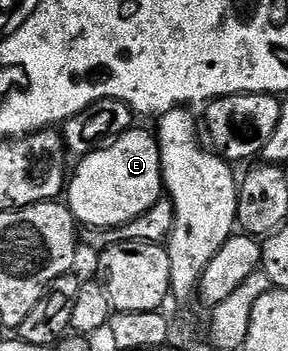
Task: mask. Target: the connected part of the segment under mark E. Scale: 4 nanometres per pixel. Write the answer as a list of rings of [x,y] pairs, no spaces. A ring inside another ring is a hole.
[[[125,131],[108,149],[100,149],[77,160],[64,202],[75,220],[86,229],[113,229],[148,213],[163,198],[162,158],[158,140],[146,131]]]

